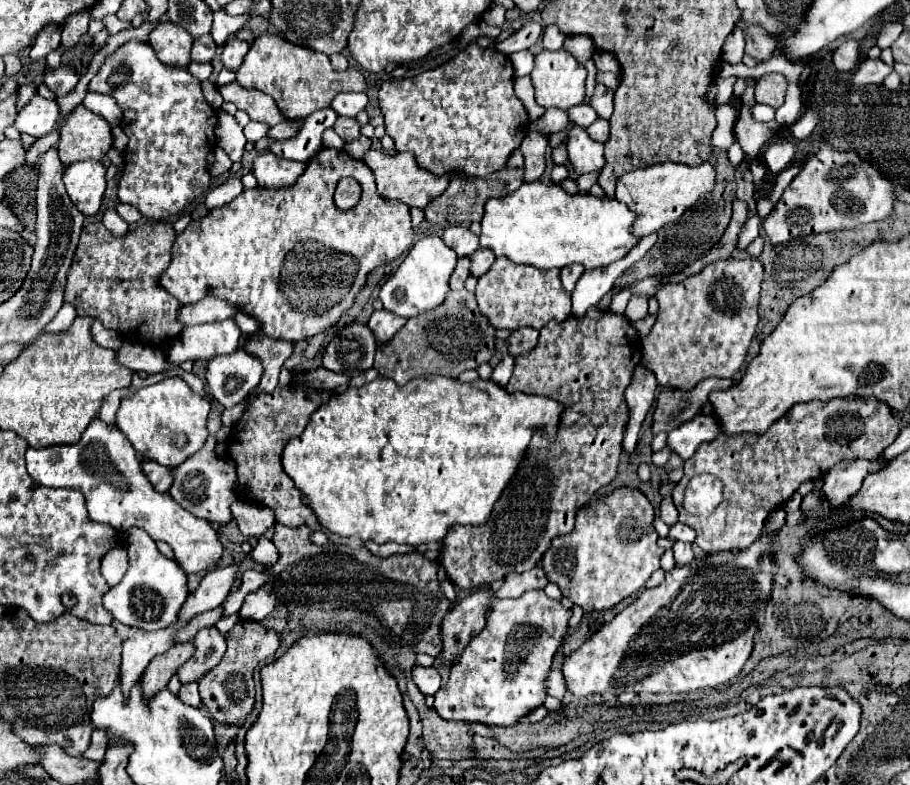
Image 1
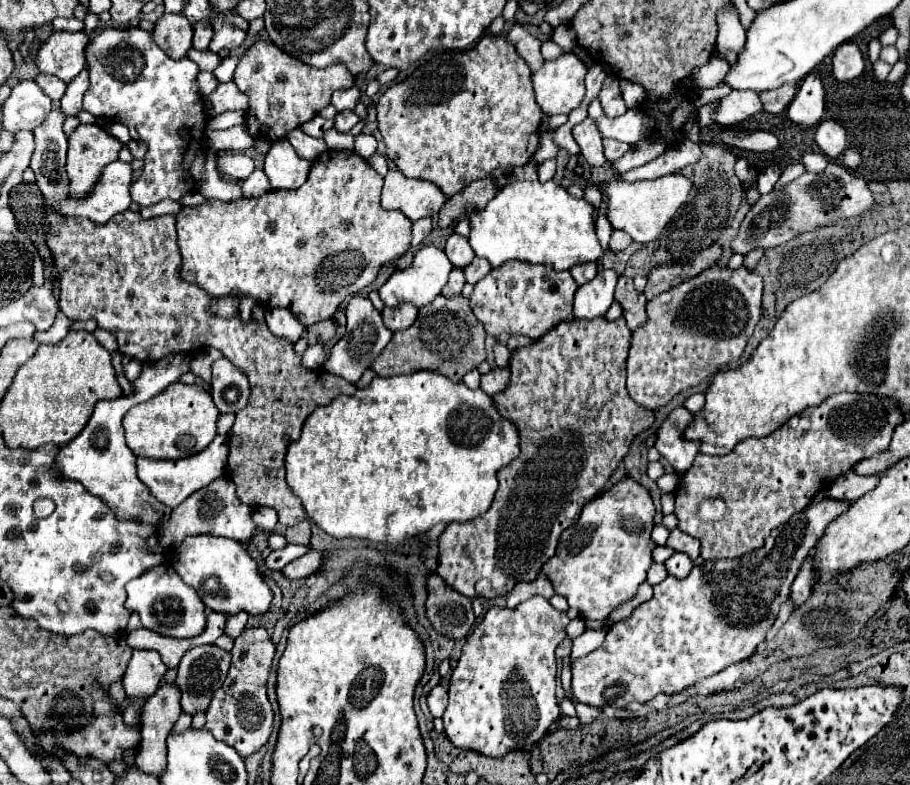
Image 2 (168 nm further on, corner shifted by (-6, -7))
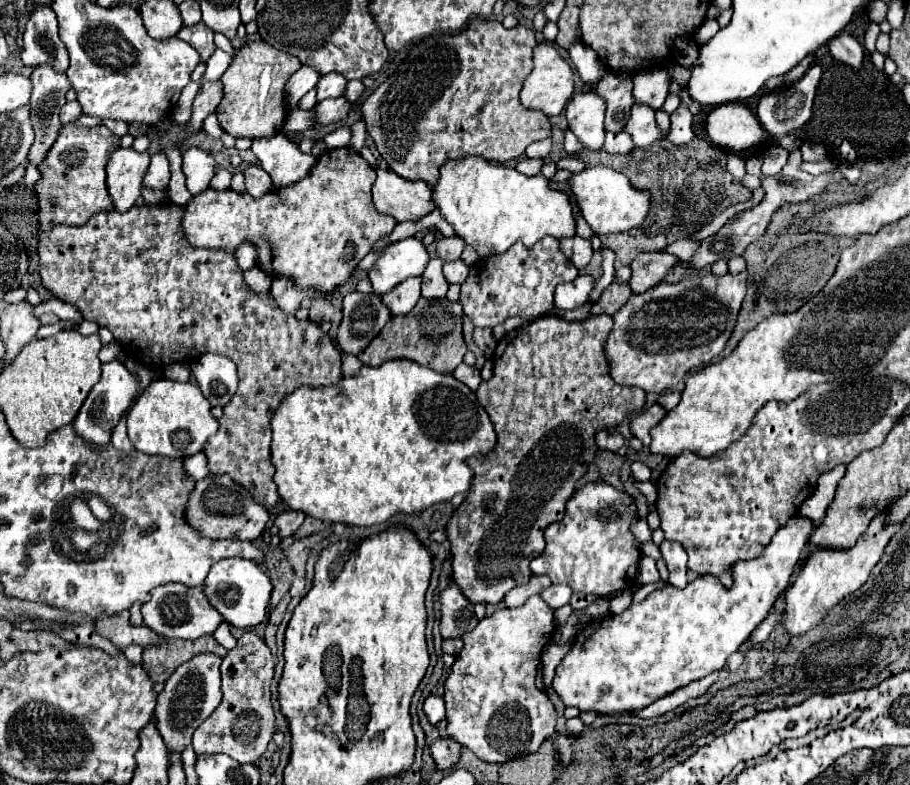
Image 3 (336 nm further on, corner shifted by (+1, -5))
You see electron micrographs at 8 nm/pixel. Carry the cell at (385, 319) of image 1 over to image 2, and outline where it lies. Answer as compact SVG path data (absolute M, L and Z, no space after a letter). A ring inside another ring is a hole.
M401 306L401 310L389 310L389 308L385 308L381 312L381 316L383 316L385 326L391 332L407 330L415 322L415 318L417 318L417 308L415 306Z

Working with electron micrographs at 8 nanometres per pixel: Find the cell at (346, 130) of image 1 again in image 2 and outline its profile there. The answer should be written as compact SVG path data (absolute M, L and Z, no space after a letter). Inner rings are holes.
M343 110L343 112L339 112L339 114L335 116L335 130L337 130L337 132L349 132L359 120L361 120L361 118L359 118L355 112Z

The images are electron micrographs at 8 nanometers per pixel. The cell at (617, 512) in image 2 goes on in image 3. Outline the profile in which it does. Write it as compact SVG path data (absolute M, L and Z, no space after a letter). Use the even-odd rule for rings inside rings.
M588 482L580 486L566 504L566 514L560 522L550 524L544 530L546 550L530 560L532 574L546 574L554 584L570 584L574 592L588 592L594 596L614 596L634 584L640 552L634 548L634 538L630 534L630 524L636 522L636 508L630 504L626 494L618 492L606 482Z

